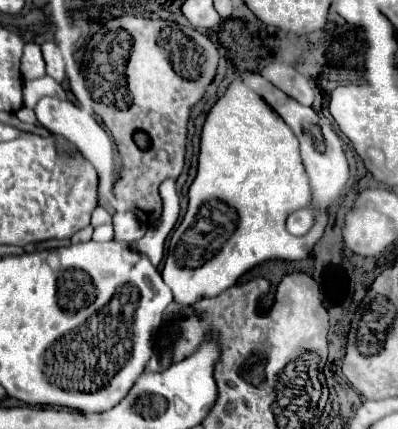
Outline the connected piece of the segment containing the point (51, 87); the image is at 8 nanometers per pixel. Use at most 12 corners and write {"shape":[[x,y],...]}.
{"shape":[[41,77],[25,81],[23,101],[33,109],[41,97],[65,99],[63,87]]}

